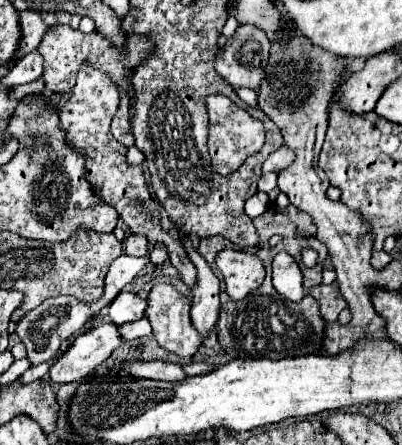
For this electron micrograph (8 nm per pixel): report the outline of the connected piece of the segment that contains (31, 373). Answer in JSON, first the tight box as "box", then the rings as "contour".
{"box":[19,359,53,383],"contour":[[[49,359],[49,363],[39,363],[39,367],[31,367],[27,369],[19,379],[23,383],[31,383],[31,381],[37,381],[37,379],[43,379],[47,373],[49,373],[49,367],[53,365],[53,359]]]}

